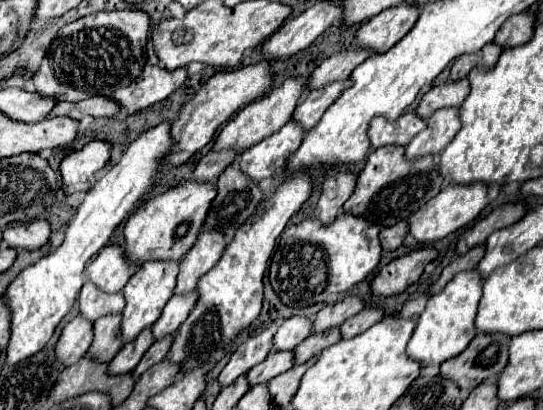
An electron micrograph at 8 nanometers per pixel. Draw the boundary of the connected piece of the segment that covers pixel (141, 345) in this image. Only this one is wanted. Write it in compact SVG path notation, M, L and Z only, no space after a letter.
M145 327L131 343L123 345L123 349L115 355L115 359L109 363L111 367L111 375L121 375L127 371L133 371L135 365L139 363L139 359L143 357L143 353L155 343L151 327Z

